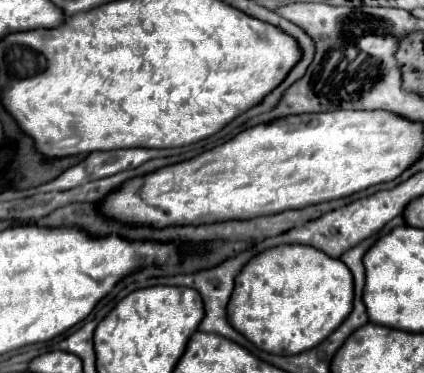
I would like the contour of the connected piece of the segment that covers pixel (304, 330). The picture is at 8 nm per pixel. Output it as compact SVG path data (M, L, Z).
M279 244L253 256L235 278L227 318L259 350L271 354L299 354L315 348L349 316L353 278L343 262L311 246Z

